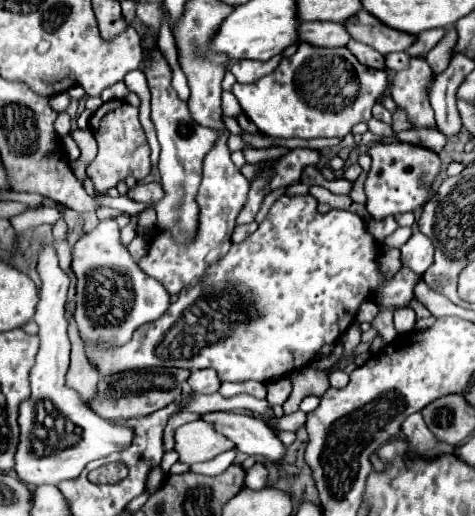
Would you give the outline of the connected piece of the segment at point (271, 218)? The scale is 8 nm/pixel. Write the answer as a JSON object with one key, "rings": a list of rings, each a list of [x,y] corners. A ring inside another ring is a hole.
{"rings":[[[302,194],[302,196],[280,196],[268,216],[264,218],[264,222],[258,226],[258,230],[254,234],[250,234],[244,242],[240,244],[232,244],[232,248],[228,250],[226,256],[222,256],[218,262],[210,264],[206,268],[206,274],[194,282],[192,286],[188,288],[182,288],[180,294],[178,294],[178,300],[174,304],[170,304],[170,308],[164,312],[164,316],[160,316],[158,320],[154,322],[148,322],[148,324],[142,324],[136,332],[134,332],[134,338],[124,344],[122,348],[102,348],[102,346],[90,346],[86,350],[86,356],[88,360],[92,360],[98,370],[100,370],[100,376],[106,376],[106,374],[116,374],[116,372],[124,372],[124,370],[134,370],[134,368],[156,368],[156,366],[174,366],[174,368],[186,368],[186,370],[200,370],[200,368],[212,368],[218,372],[218,378],[222,382],[244,382],[244,380],[258,380],[258,382],[264,382],[268,384],[270,380],[278,378],[278,376],[290,376],[294,374],[296,370],[302,370],[306,368],[322,350],[322,346],[328,346],[328,344],[336,344],[340,340],[340,336],[346,332],[346,328],[356,320],[356,314],[358,314],[358,308],[364,300],[368,298],[374,298],[378,294],[378,306],[382,308],[404,308],[410,304],[410,300],[414,298],[414,286],[420,282],[420,274],[412,272],[410,268],[402,266],[392,278],[384,276],[380,272],[380,250],[376,248],[376,240],[374,236],[366,230],[366,224],[364,220],[354,214],[354,212],[348,212],[348,210],[330,210],[326,214],[320,214],[318,212],[318,200],[310,194]]]}

